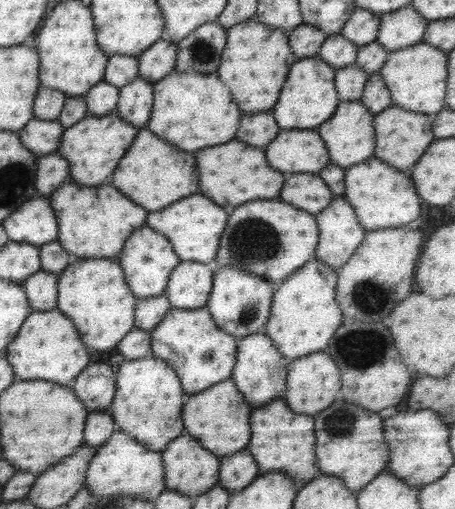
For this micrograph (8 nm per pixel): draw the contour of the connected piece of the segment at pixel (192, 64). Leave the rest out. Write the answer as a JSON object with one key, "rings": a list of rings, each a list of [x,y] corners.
{"rings":[[[216,21],[198,26],[177,42],[178,55],[174,70],[201,74],[211,74],[217,70],[223,46],[226,45],[226,34],[226,28]]]}

